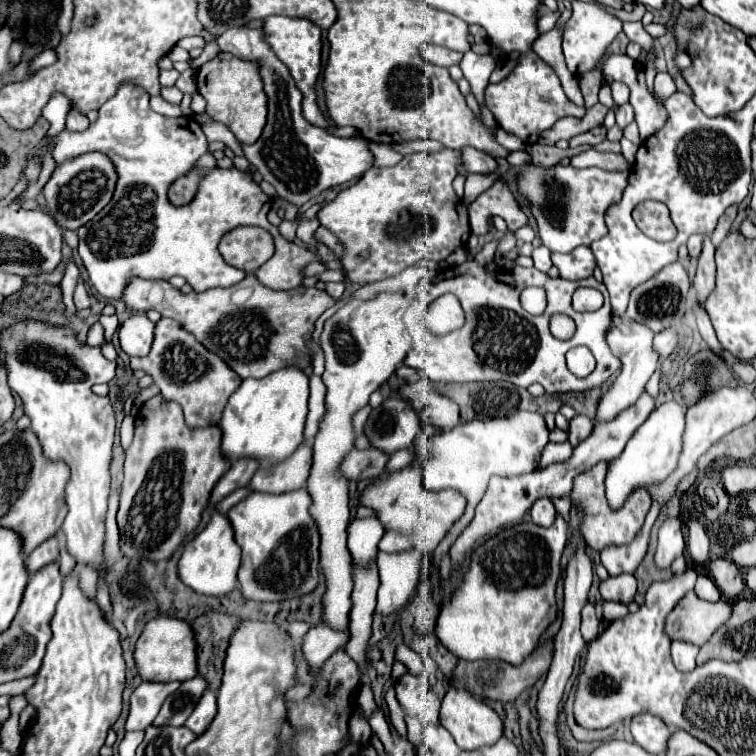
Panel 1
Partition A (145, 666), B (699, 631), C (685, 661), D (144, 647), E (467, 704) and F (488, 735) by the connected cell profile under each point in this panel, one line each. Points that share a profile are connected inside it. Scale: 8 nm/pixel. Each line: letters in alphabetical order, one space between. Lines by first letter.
A D
B
C
E F

